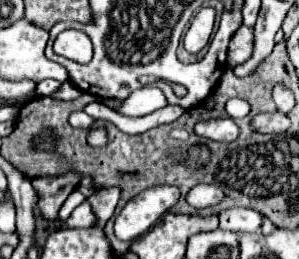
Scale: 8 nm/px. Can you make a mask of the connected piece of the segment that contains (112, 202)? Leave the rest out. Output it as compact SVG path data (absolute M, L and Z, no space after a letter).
M98 188L90 198L90 204L92 204L92 212L96 216L96 222L94 222L94 228L104 228L106 222L114 216L114 210L118 206L118 200L120 200L120 190L114 188Z

